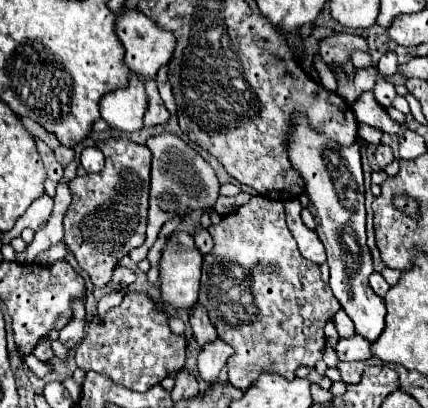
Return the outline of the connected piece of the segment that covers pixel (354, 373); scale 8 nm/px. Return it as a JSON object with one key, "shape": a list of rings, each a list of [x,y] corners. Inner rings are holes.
{"shape":[[[372,356],[370,360],[354,360],[354,362],[338,362],[336,364],[336,368],[338,368],[338,372],[340,372],[340,378],[342,378],[342,382],[346,382],[346,384],[356,384],[358,380],[360,380],[360,376],[362,376],[362,370],[366,368],[366,366],[380,366],[380,358],[376,358],[376,356]]]}

